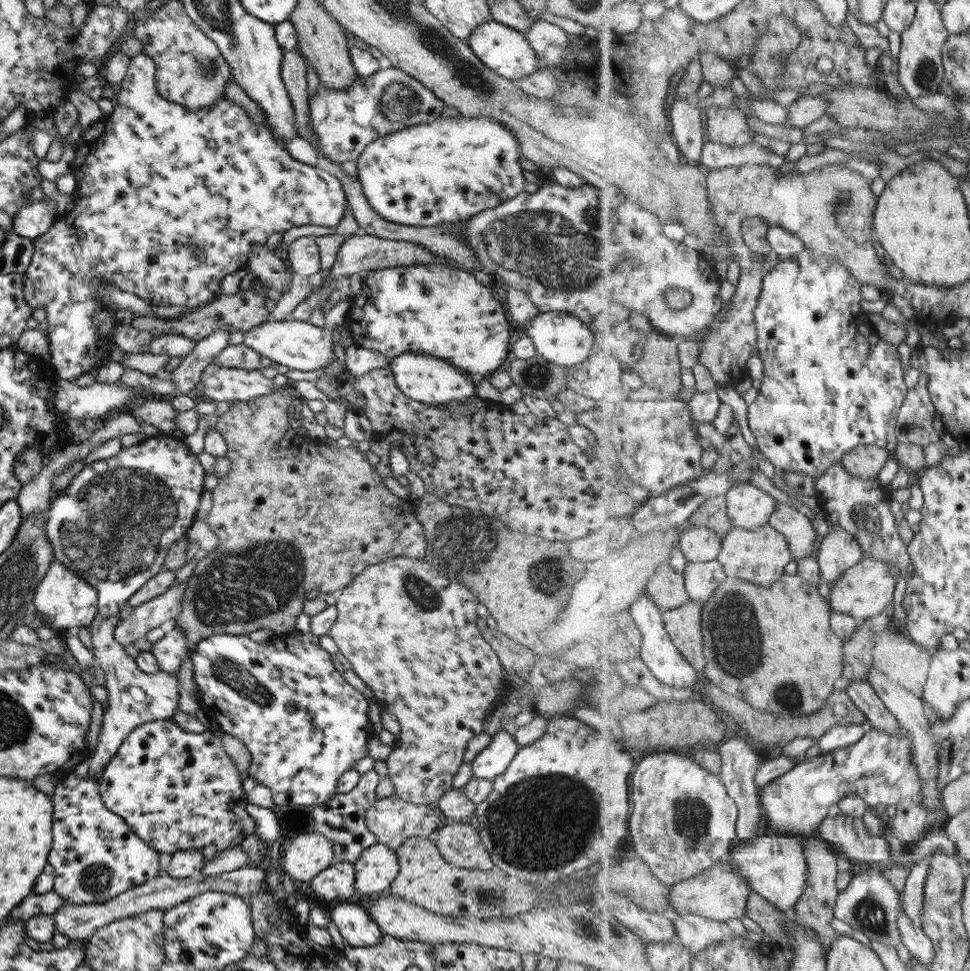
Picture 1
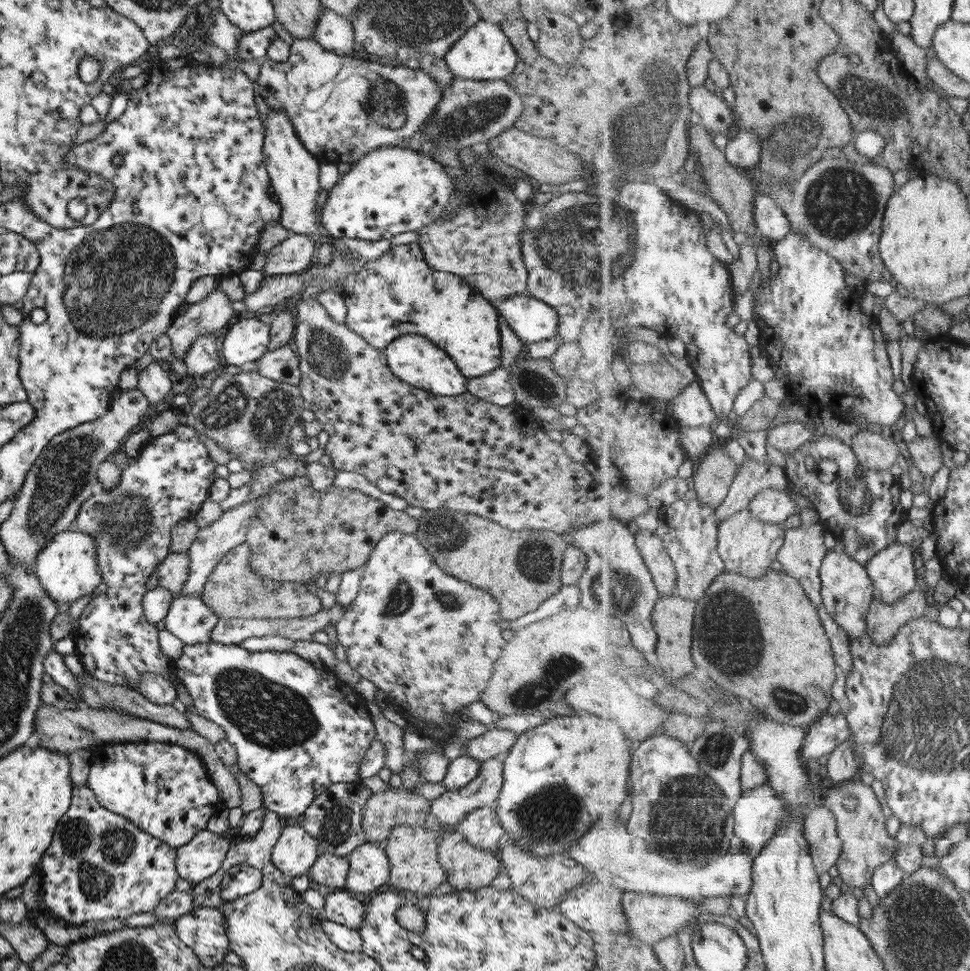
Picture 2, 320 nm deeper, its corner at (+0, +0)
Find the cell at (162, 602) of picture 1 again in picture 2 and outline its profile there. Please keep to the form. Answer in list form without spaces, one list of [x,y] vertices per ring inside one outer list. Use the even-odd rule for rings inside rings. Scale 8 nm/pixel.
[[[259,497],[223,511],[217,520],[207,524],[205,528],[198,529],[195,540],[186,550],[189,557],[187,580],[182,584],[180,592],[175,592],[173,595],[193,595],[200,598],[202,586],[209,576],[210,570],[228,550],[244,542],[248,526],[258,514],[257,507],[259,507]]]

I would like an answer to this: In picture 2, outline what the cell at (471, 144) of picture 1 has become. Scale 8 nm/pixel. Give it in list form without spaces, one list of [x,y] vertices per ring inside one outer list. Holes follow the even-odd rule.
[[[382,146],[351,164],[351,168],[328,190],[320,210],[320,226],[323,233],[332,240],[347,237],[376,241],[382,238],[390,239],[400,232],[416,231],[435,220],[453,196],[455,178],[451,178],[445,167],[434,162],[429,154],[411,148]]]

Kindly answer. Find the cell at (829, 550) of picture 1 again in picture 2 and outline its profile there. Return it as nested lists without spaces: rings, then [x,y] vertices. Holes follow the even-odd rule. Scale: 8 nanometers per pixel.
[[[838,544],[824,558],[820,577],[822,578],[822,597],[829,614],[846,630],[851,639],[865,636],[868,633],[866,618],[877,596],[877,590],[866,565],[853,558],[844,549],[843,544]]]

